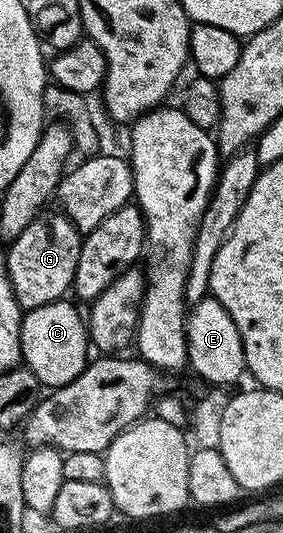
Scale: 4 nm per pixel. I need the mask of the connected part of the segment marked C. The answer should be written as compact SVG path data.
M67 299L47 303L45 306L33 307L23 314L21 323L21 355L22 364L33 375L37 375L40 386L48 390L65 387L65 383L73 383L81 371L89 364L87 349L87 322L84 314L79 314L78 304L70 305Z

